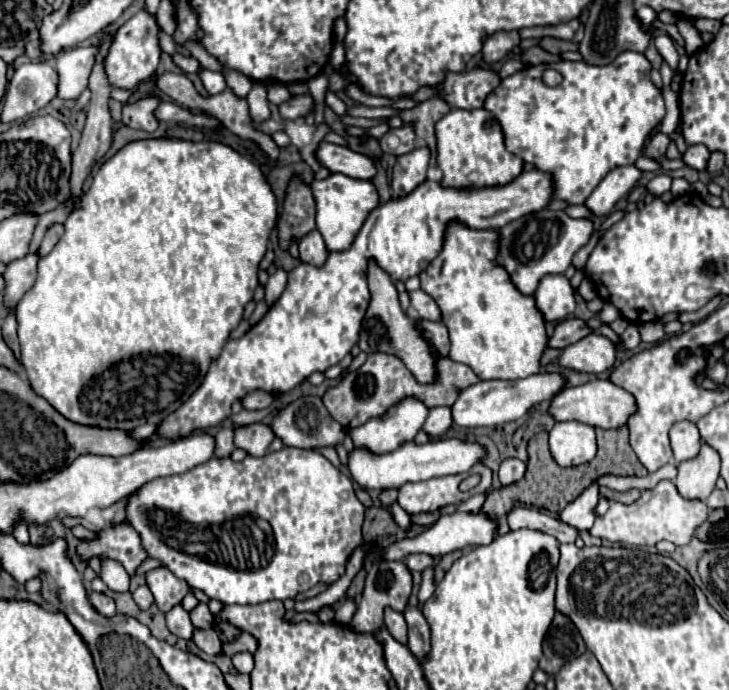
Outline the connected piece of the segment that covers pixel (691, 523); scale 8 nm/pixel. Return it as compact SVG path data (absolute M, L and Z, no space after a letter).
M662 480L656 488L644 490L642 496L626 506L620 502L610 502L610 508L604 516L598 516L590 528L590 536L598 536L610 542L636 544L636 546L654 546L660 540L668 540L676 546L684 546L694 536L694 530L708 518L708 508L700 500L684 500L676 486L670 480Z

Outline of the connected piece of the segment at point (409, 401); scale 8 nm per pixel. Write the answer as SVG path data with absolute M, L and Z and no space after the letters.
M404 398L386 416L372 418L364 426L350 430L354 448L370 450L372 454L388 454L404 442L414 440L428 416L428 408L416 398Z

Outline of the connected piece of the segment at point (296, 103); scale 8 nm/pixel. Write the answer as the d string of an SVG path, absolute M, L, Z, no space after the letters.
M306 94L306 96L292 96L290 100L282 102L278 106L278 112L284 120L296 120L300 116L306 116L310 110L314 108L314 102L312 102L312 96Z

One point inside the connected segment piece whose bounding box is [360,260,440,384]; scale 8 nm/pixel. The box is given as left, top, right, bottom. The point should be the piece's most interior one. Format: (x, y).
(388, 329)

